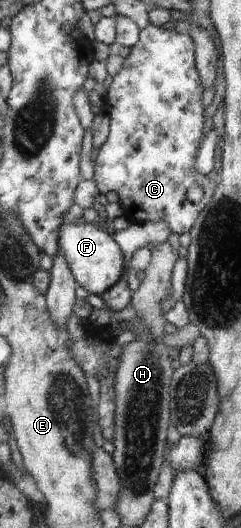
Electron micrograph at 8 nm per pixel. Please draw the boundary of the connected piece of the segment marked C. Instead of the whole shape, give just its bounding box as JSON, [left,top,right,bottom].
[94,25,217,232]

